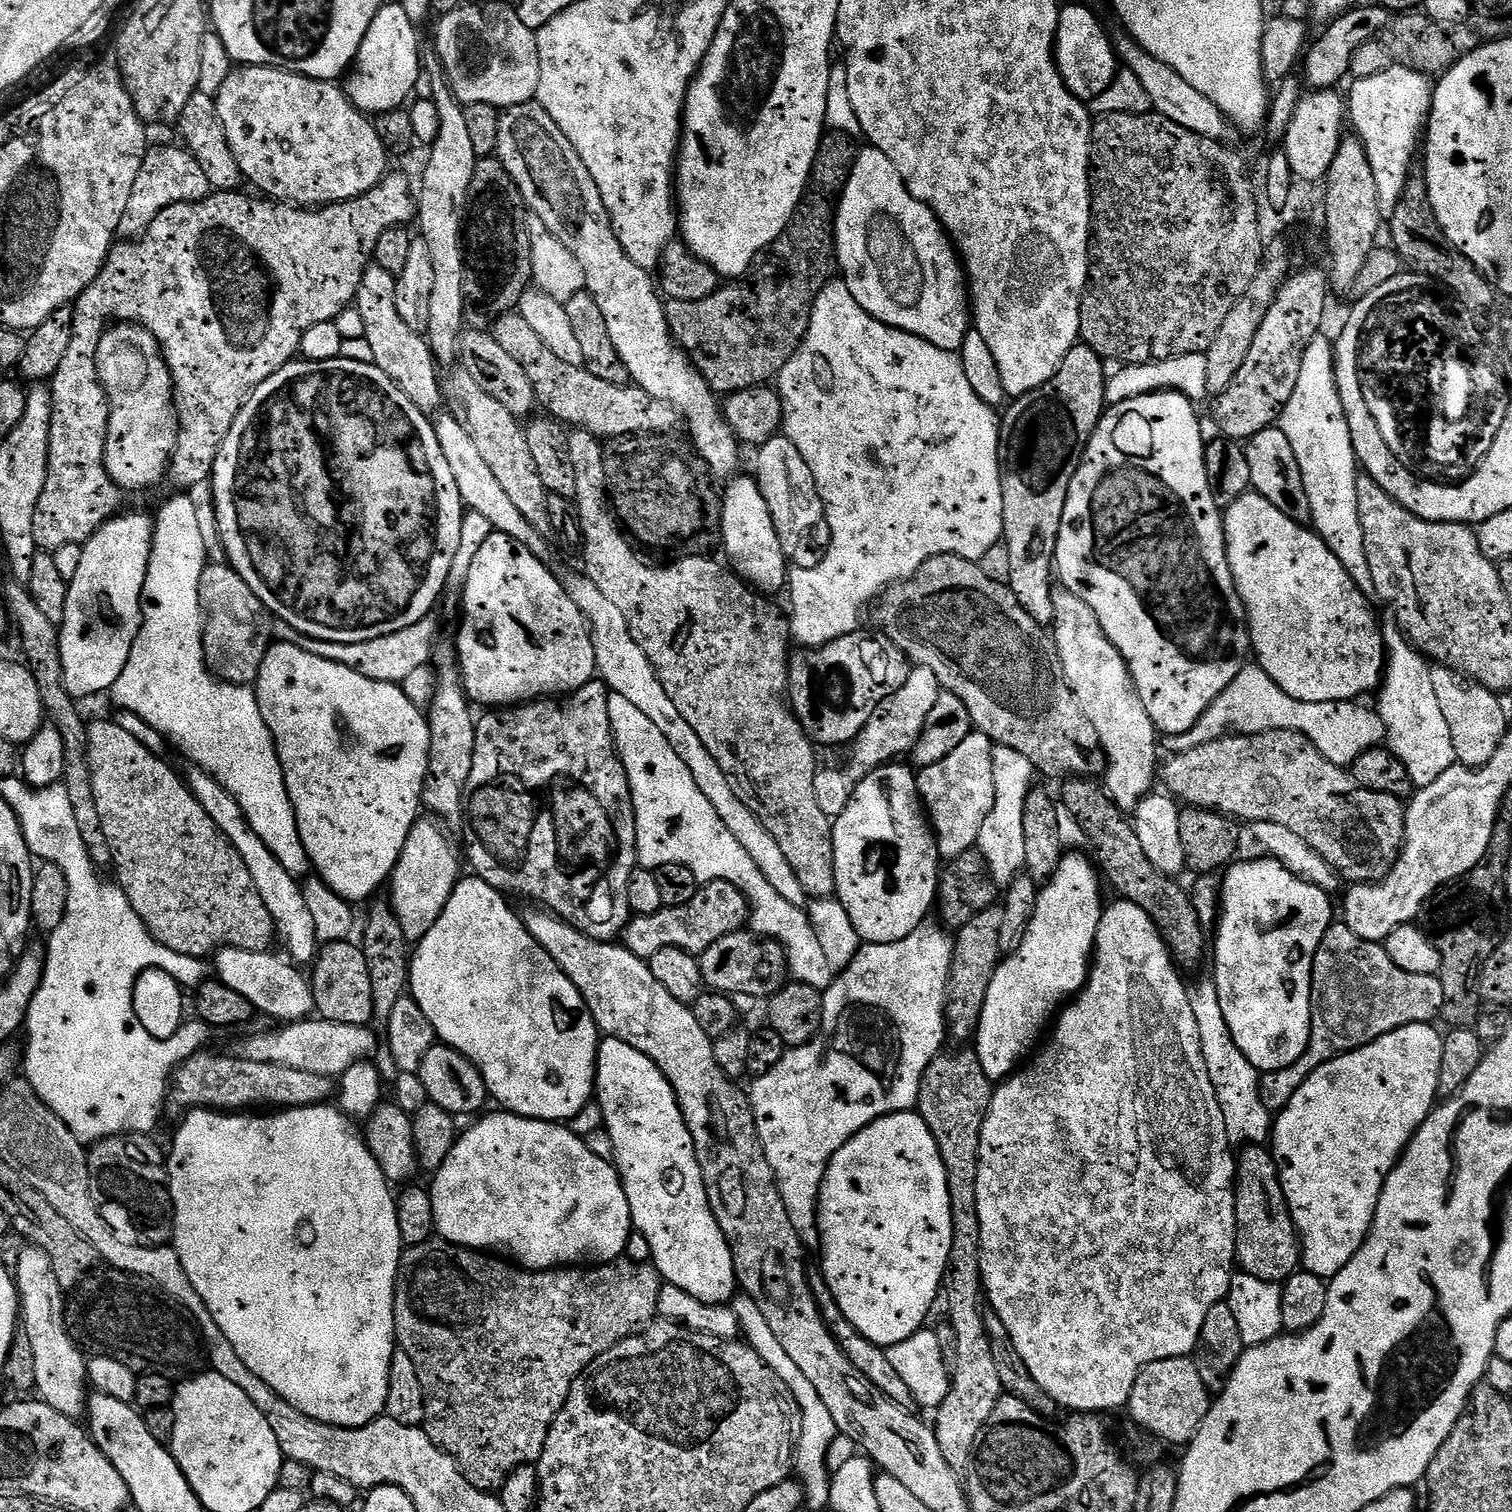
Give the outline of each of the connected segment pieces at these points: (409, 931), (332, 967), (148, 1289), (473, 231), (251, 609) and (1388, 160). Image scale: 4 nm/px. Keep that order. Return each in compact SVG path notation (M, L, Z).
M417 819L416 825L410 830L406 846L402 846L396 868L390 877L390 907L408 942L420 941L428 933L430 926L438 922L446 902L450 902L450 894L457 880L462 876L460 860L456 857L447 834L439 828L441 825L435 819L424 819Z
M351 939L325 943L316 954L310 968L310 983L315 1011L319 1019L342 1022L346 1026L368 1026L372 1023L374 997L370 986L370 971L367 970L364 949Z
M104 1266L85 1276L80 1287L67 1297L64 1317L68 1323L68 1333L85 1353L114 1358L114 1362L122 1362L122 1366L142 1376L162 1374L174 1382L180 1382L205 1371L208 1364L204 1336L190 1310L186 1310L174 1297L155 1284L133 1276L130 1272L120 1272L117 1268Z
M495 158L477 159L476 169L474 170L474 178L468 187L466 223L464 225L464 250L466 253L466 264L469 269L476 268L476 272L469 271L466 276L466 303L464 305L464 314L467 323L471 325L473 329L487 329L489 326L496 323L499 316L507 316L509 312L519 309L522 294L529 291L530 281L532 280L532 250L534 247L534 240L531 240L531 238L528 237L528 228L524 225L524 216L526 217L524 199L522 199L520 192L516 189L516 184L510 178L510 174L506 174L504 168L500 165L499 160Z
M225 563L205 565L199 583L200 611L204 613L204 661L208 671L226 684L255 685L262 658L274 643L273 617L240 575Z
M1393 66L1374 74L1374 78L1352 80L1352 89L1346 92L1346 116L1350 128L1352 124L1351 131L1364 143L1370 170L1374 172L1374 186L1378 186L1378 210L1384 218L1394 214L1394 206L1402 198L1413 167L1412 158L1415 154L1417 157L1422 131L1428 123L1434 91L1433 81L1428 80L1431 79L1423 72Z

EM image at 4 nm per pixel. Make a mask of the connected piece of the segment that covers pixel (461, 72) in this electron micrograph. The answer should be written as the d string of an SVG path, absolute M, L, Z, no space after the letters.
M461 3L453 12L443 13L436 24L435 55L440 61L442 75L457 100L469 104L485 104L501 110L519 104L531 104L536 100L540 85L540 63L536 32L520 21L518 14L507 7L495 8L492 4Z

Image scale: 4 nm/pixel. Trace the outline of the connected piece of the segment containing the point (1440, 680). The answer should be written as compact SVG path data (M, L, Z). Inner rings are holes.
M1443 666L1433 667L1432 681L1434 694L1438 694L1438 703L1442 705L1442 715L1446 717L1446 726L1450 726L1457 761L1468 768L1480 768L1490 762L1494 750L1498 750L1502 738L1510 730L1508 716L1500 705L1501 697L1475 680L1458 678L1453 669Z

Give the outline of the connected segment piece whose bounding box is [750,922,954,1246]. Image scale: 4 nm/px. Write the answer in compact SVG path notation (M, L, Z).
M928 922L915 928L910 935L898 942L890 942L889 944L865 943L861 947L860 953L852 960L849 968L843 969L833 979L832 985L824 992L824 1021L818 1035L809 1044L788 1048L782 1062L778 1062L778 1066L774 1066L774 1070L755 1077L751 1081L753 1084L752 1088L750 1087L750 1099L758 1126L758 1138L762 1138L762 1150L766 1150L768 1161L776 1175L776 1181L782 1194L782 1202L790 1214L790 1222L794 1226L794 1230L798 1230L800 1239L804 1241L805 1245L816 1246L820 1242L820 1231L816 1225L816 1203L820 1197L822 1178L826 1174L830 1158L834 1158L834 1154L838 1154L838 1150L842 1150L842 1146L846 1146L846 1142L850 1142L850 1138L854 1138L854 1134L861 1132L867 1124L872 1124L878 1118L889 1116L895 1112L913 1111L918 1098L922 1074L926 1070L926 1066L930 1066L933 1058L941 1055L943 1048L940 1047L943 1046L944 1040L946 1041L944 1007L948 1001L948 979L952 969L954 940L939 923L932 923Z

